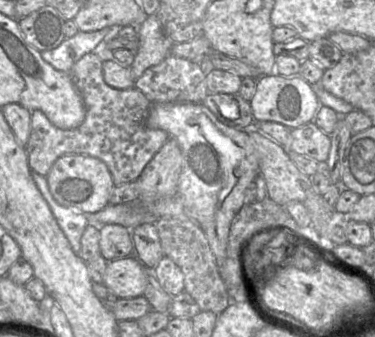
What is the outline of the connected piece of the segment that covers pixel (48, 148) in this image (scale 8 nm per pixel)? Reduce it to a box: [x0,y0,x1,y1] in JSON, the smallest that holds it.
[25,51,169,186]

